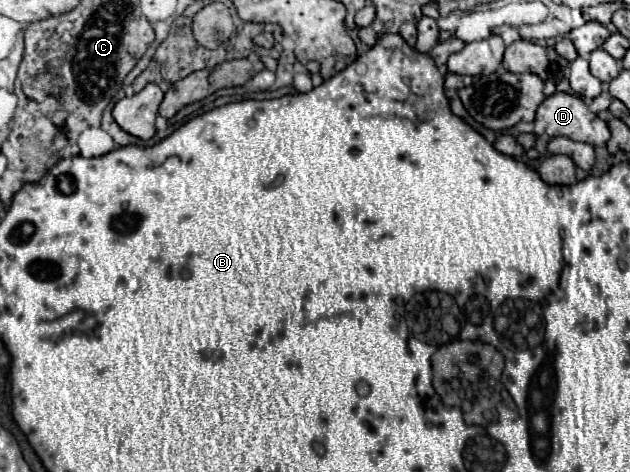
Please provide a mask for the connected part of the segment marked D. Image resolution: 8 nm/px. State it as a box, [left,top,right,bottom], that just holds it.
[530,93,610,145]

